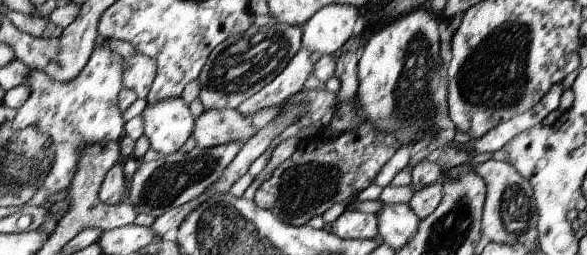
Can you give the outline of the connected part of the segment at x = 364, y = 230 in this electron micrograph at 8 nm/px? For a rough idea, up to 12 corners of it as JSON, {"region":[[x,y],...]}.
{"region":[[344,211],[329,232],[342,239],[376,238],[373,213]]}

